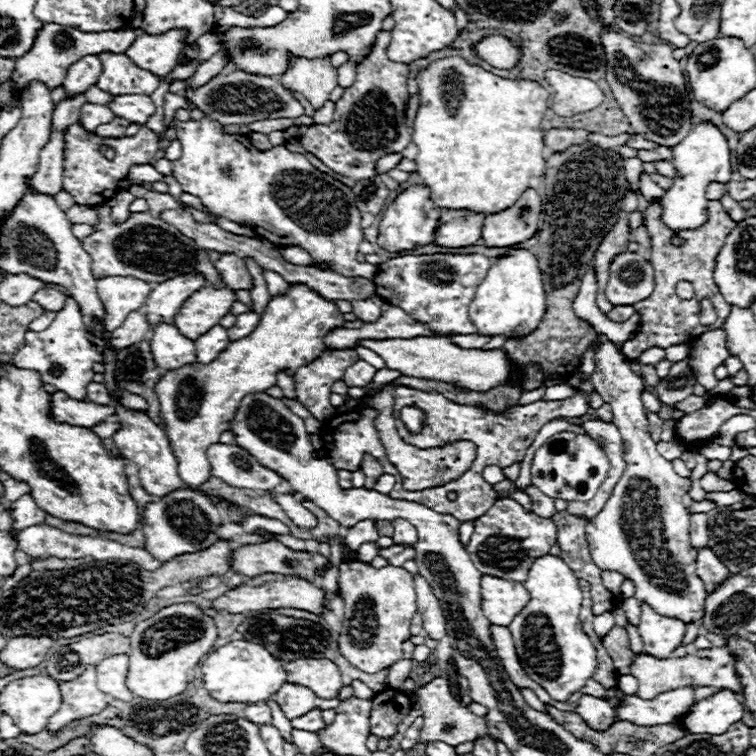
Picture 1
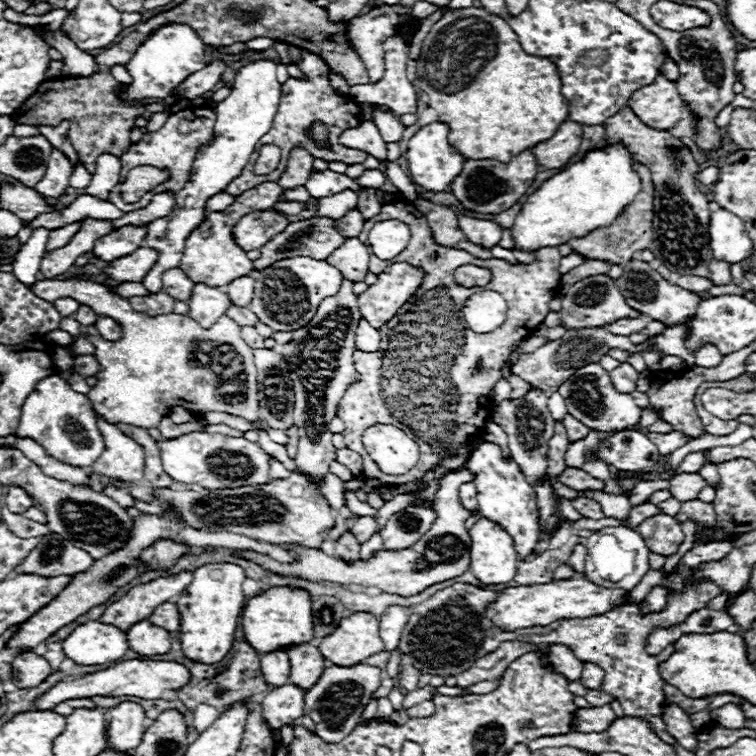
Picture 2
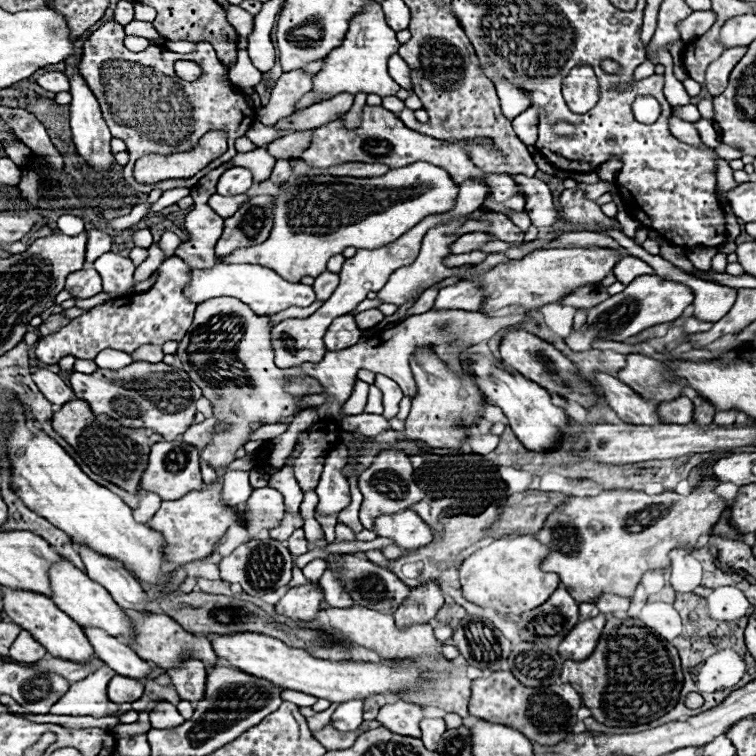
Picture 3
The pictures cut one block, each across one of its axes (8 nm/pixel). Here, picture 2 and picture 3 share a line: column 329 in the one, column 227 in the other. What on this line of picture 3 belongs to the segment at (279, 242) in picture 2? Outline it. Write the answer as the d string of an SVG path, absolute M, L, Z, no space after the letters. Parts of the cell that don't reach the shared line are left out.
M254 196L250 202L244 202L238 212L224 220L224 230L220 240L214 244L216 256L228 256L238 248L256 246L264 242L272 230L272 196Z

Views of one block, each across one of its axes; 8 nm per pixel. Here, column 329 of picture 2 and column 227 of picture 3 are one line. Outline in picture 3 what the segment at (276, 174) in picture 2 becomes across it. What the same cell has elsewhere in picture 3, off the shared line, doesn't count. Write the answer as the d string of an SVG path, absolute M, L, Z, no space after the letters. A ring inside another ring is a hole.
M106 22L98 30L94 30L92 36L84 42L82 60L78 64L80 76L86 80L86 86L90 86L92 94L98 98L102 116L112 136L124 140L128 146L130 162L124 166L124 178L134 190L144 194L154 188L192 188L206 172L232 160L232 156L236 154L234 140L246 134L246 130L256 118L256 112L248 106L242 92L230 82L226 82L228 68L218 60L212 44L198 42L198 50L192 54L176 54L166 50L164 46L148 46L142 52L130 52L124 46L124 38L124 28L118 22ZM176 60L196 62L202 68L202 76L194 82L180 80L174 72ZM216 128L226 128L228 150L196 176L186 180L164 180L156 184L140 184L134 180L132 168L138 158L146 154L188 152L206 132Z

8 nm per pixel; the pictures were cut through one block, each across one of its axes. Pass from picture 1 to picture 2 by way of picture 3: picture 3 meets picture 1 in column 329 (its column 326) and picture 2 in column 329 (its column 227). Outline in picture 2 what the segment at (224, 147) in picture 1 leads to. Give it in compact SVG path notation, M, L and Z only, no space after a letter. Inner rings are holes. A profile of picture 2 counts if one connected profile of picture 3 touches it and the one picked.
M346 238L344 244L334 250L326 260L332 266L338 268L338 260L340 260L340 272L344 274L344 278L358 282L364 280L366 272L368 272L368 250L366 246L358 240L358 238ZM348 246L360 246L360 248L348 248Z

